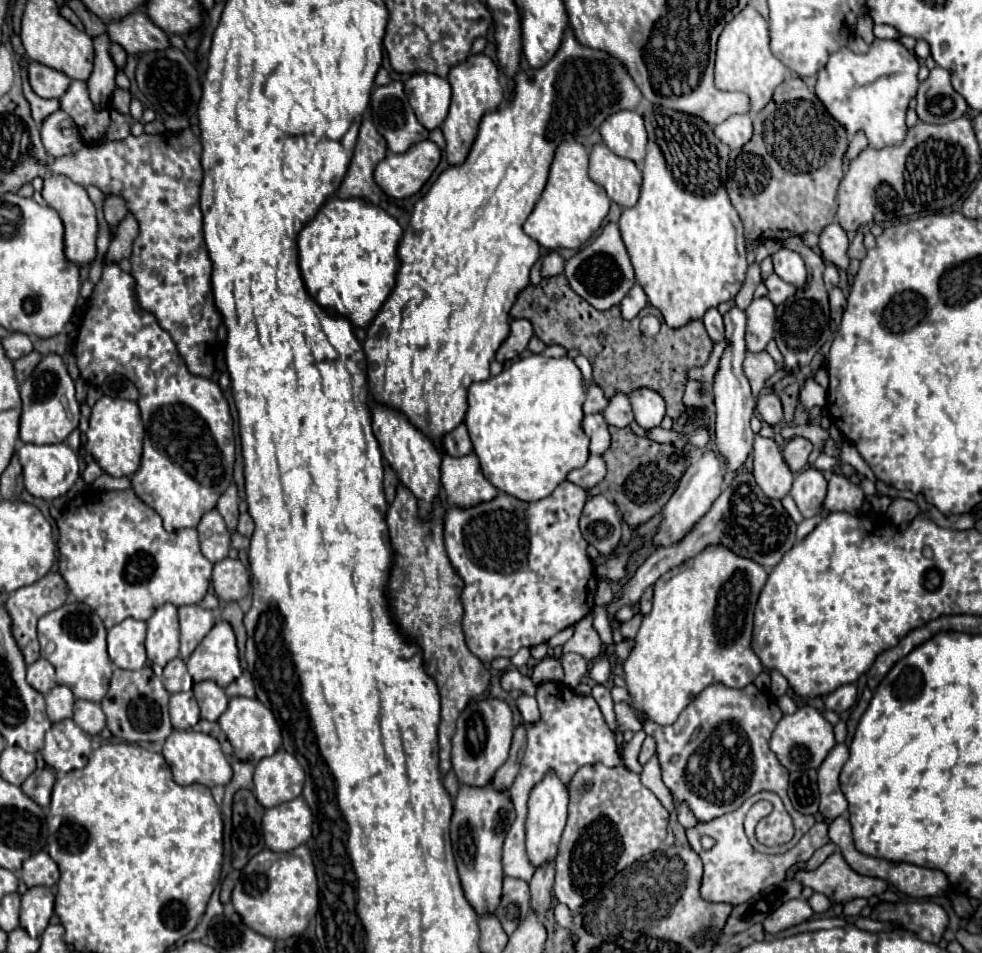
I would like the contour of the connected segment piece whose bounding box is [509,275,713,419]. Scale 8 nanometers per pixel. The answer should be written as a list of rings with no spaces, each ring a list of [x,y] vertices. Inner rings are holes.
[[[565,275],[543,277],[539,285],[529,283],[517,295],[509,317],[531,321],[535,335],[543,343],[563,345],[565,349],[577,349],[581,355],[585,355],[593,367],[593,377],[603,387],[607,399],[617,393],[629,395],[635,389],[647,387],[665,399],[667,417],[671,419],[687,415],[681,401],[687,371],[691,367],[705,365],[713,349],[713,341],[709,339],[703,321],[695,319],[695,323],[687,323],[687,327],[667,327],[661,311],[651,305],[647,305],[635,319],[627,321],[623,319],[619,307],[597,311],[585,299],[579,299],[579,295],[571,291]],[[645,315],[655,315],[661,321],[661,331],[655,337],[645,337],[639,331],[639,321]]]

